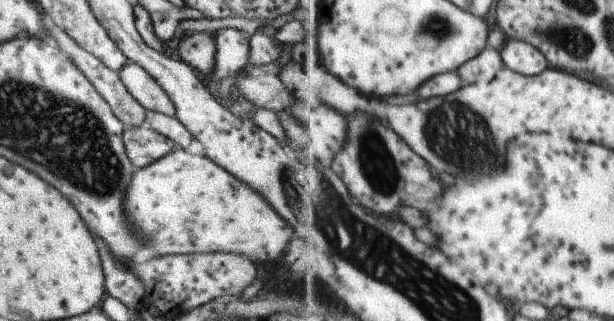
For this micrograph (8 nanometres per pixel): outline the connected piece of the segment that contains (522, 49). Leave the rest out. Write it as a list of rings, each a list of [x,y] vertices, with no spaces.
[[[506,39],[500,53],[508,69],[527,77],[535,77],[544,73],[550,65],[548,58],[539,49],[519,39]]]

